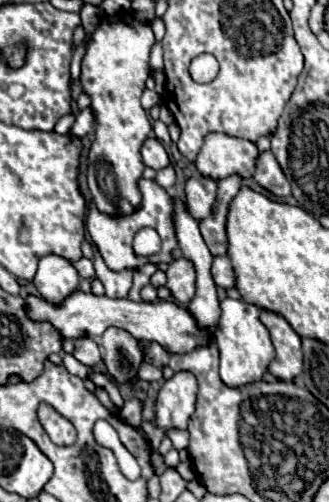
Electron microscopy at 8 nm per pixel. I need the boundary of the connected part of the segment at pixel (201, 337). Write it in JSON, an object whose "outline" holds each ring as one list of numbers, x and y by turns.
{"outline":[[81,290,65,298,61,306,53,306,37,296,29,296,25,300,27,300,29,318,39,322,43,320,51,322,63,334,63,338,75,338,75,336,99,338,109,326,117,326,117,328,125,328,135,338,159,342,169,354,183,354,195,350,197,346,207,346,215,334,215,328,201,328,185,306,167,300,161,302,133,302,129,298,111,300,107,296,93,296,91,292,85,294]]}

